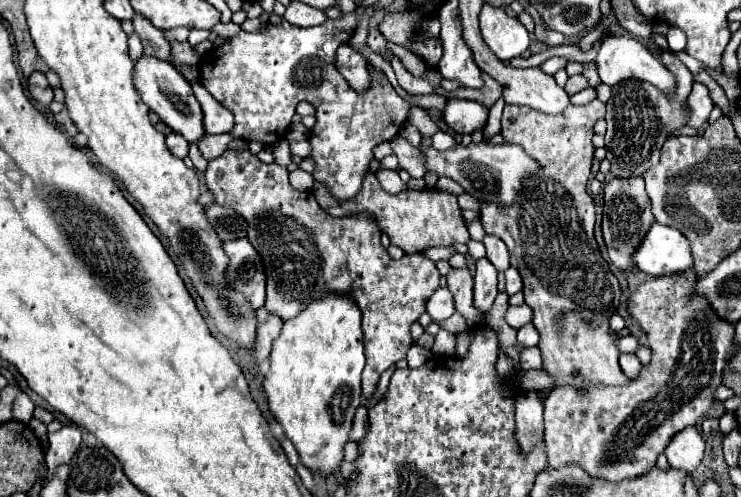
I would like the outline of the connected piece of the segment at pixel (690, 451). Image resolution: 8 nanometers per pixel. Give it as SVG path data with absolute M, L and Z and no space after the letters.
M696 427L682 429L672 437L664 455L668 457L670 467L694 473L704 457L704 439Z

